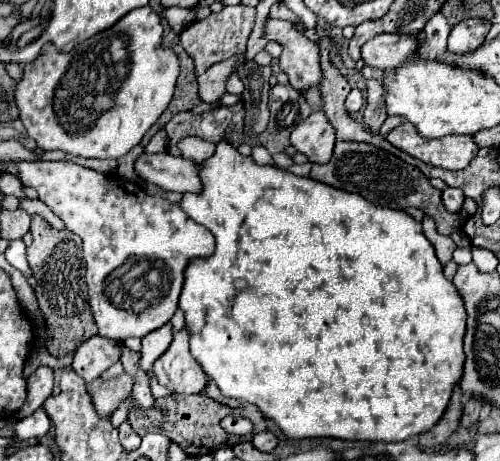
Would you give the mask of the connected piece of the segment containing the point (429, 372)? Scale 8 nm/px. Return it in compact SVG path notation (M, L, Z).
M220 141L216 145L216 153L204 161L204 193L186 193L180 207L188 213L188 217L210 229L216 237L214 255L208 259L196 259L188 265L180 295L180 309L186 315L186 329L190 329L190 351L194 359L226 397L244 399L256 405L290 439L330 437L346 441L390 443L422 435L440 421L450 403L454 387L462 379L466 309L454 283L444 277L442 265L430 241L424 237L418 221L404 211L376 207L358 193L320 185L318 181L310 181L310 177L296 177L294 173L278 167L260 167L250 157L242 157L226 141Z

